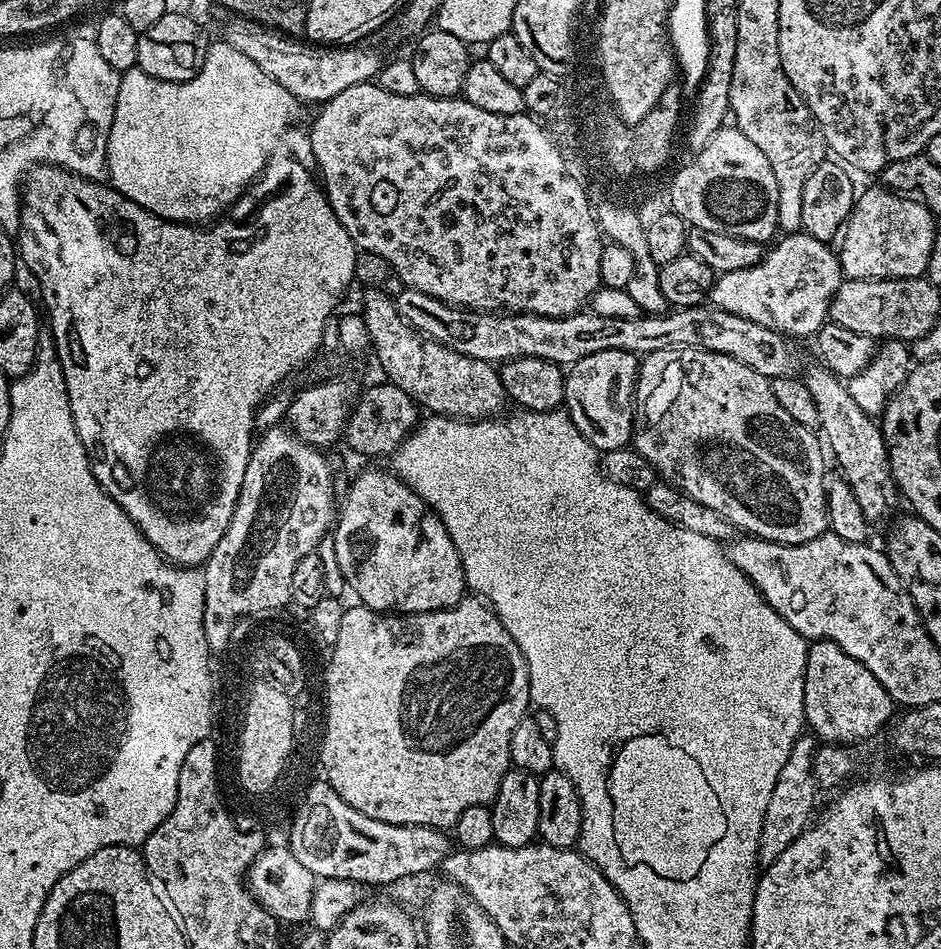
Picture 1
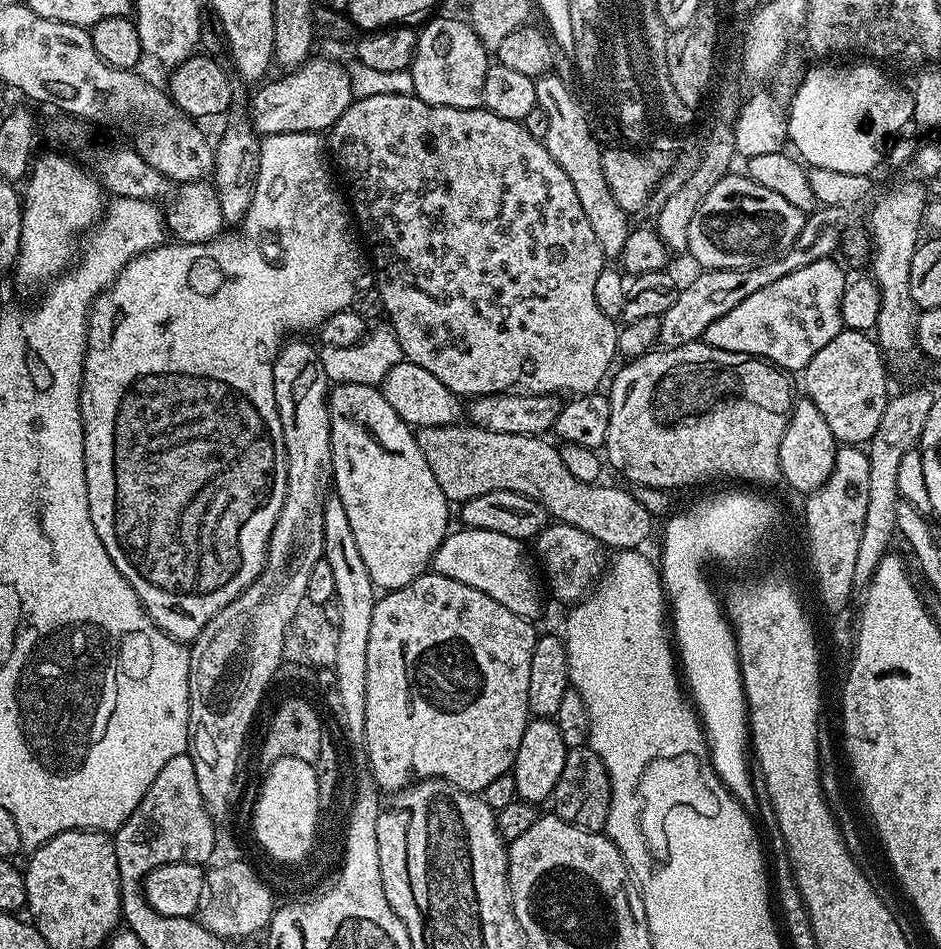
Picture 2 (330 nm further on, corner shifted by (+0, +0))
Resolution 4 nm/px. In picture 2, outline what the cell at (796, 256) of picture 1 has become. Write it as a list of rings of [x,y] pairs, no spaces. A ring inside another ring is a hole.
[[[819,259],[758,290],[712,322],[703,341],[715,349],[759,356],[786,372],[803,371],[810,358],[843,329],[841,302],[848,278],[834,261]]]

